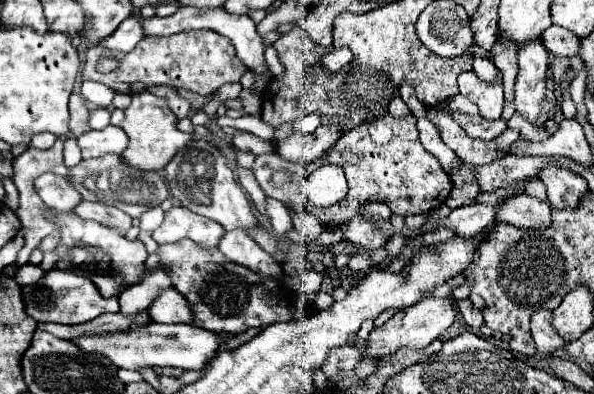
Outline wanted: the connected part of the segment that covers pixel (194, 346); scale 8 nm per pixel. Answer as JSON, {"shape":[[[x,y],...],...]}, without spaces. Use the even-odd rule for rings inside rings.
{"shape":[[[144,324],[138,328],[128,328],[122,332],[104,332],[104,334],[90,334],[78,336],[70,340],[72,344],[80,346],[80,350],[88,354],[100,354],[108,358],[114,366],[126,370],[146,370],[146,368],[184,368],[184,370],[202,370],[204,364],[212,358],[218,350],[220,340],[218,334],[190,326],[190,324]]]}

